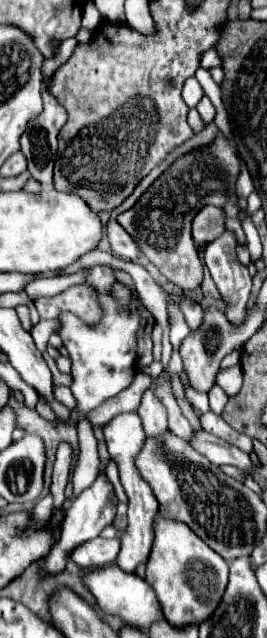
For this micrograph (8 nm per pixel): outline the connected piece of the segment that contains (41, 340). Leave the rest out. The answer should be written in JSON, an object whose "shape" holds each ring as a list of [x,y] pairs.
{"shape":[[[58,318],[52,320],[40,320],[35,326],[32,327],[30,334],[34,339],[37,349],[45,352],[48,346],[48,339],[53,333],[53,330],[59,328]]]}

